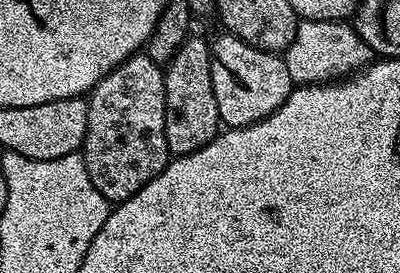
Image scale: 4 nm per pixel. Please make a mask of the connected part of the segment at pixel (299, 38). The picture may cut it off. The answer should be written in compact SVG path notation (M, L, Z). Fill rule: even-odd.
M301 20L294 31L294 39L283 50L286 71L297 86L332 83L337 79L355 75L373 60L374 54L355 28L347 20L305 21Z

